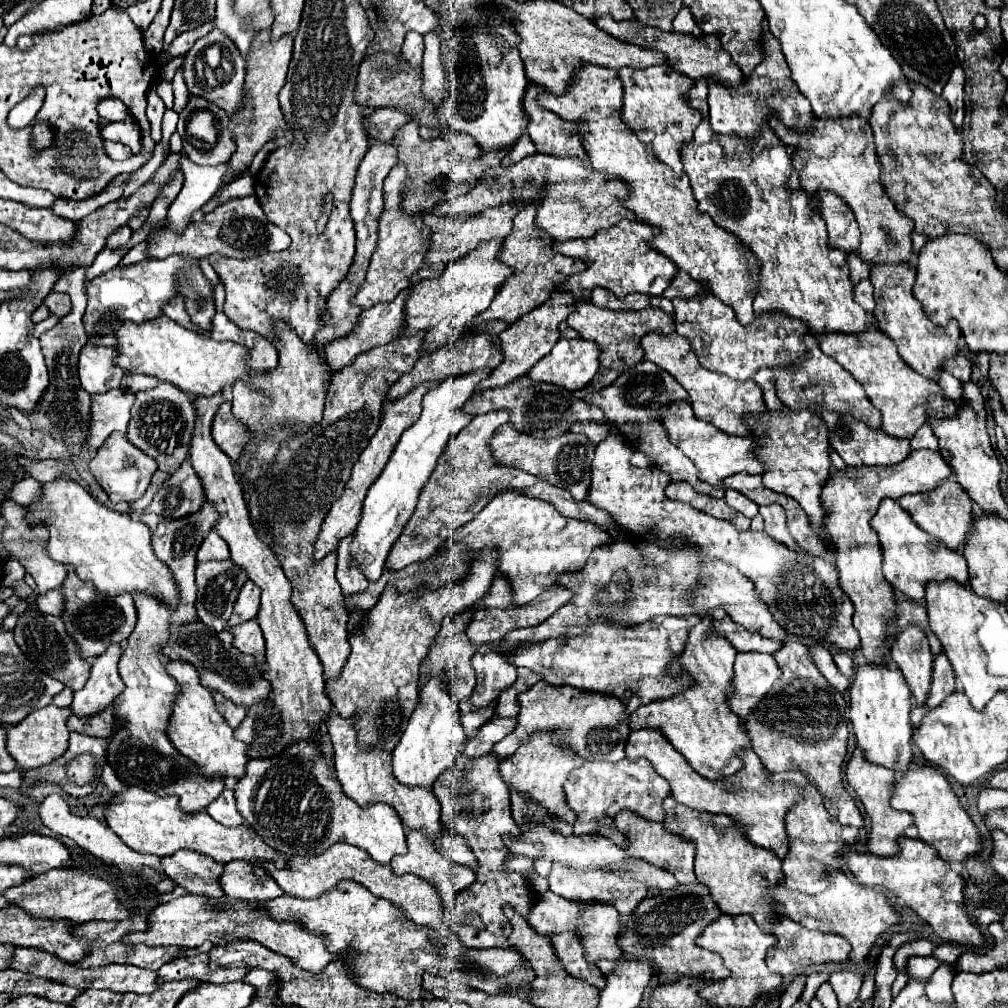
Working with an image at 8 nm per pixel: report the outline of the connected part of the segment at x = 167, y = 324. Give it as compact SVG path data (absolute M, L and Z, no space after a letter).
M167 316L147 320L143 324L123 322L115 332L117 358L115 362L125 372L149 374L159 380L175 384L189 396L213 396L233 386L235 380L249 380L249 366L245 364L245 346L235 342L217 342L211 336L195 330L185 330Z

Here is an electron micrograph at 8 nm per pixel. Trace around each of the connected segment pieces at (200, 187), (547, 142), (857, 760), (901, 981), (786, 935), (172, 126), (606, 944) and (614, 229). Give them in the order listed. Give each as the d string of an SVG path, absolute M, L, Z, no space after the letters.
M183 154L181 170L185 174L185 184L167 212L169 216L167 226L177 232L181 232L191 222L191 214L199 210L205 202L209 202L217 188L221 188L227 164L219 164L219 168L197 166Z
M529 84L525 94L525 112L529 112L529 136L541 154L571 156L583 160L585 168L591 168L587 162L581 140L577 140L577 128L567 120L561 120L557 114L537 106L537 94L545 92L535 84Z
M857 746L853 750L853 756L851 756L849 764L847 764L845 776L847 776L849 786L855 790L855 794L863 802L865 812L867 812L867 816L871 820L869 836L867 836L867 842L865 842L867 850L871 854L875 854L875 856L893 856L893 854L897 854L897 836L901 836L907 826L913 826L913 820L909 818L907 812L899 812L899 810L893 810L889 806L891 786L895 782L895 772L889 770L889 768L881 768L881 766L869 764L867 758L865 758L865 752Z
M905 965L898 971L897 978L895 978L893 986L891 986L891 998L895 998L899 994L899 990L907 984L908 978L907 967Z
M782 916L777 920L777 926L773 931L778 938L776 946L770 948L766 955L766 964L770 972L777 974L806 974L806 967L817 965L841 965L849 964L849 952L851 952L851 944L839 936L839 934L831 934L831 932L819 932L819 930L807 930L801 924L793 922L791 918Z
M165 110L165 116L163 116L163 140L161 144L169 146L169 136L177 130L177 112L175 110Z
M545 892L537 902L531 906L531 914L527 920L537 932L565 932L565 930L575 930L583 942L585 948L585 958L595 964L597 960L621 960L623 952L615 944L615 936L619 934L619 912L613 906L605 904L579 904L567 898L561 898L553 892Z
M621 220L619 224L611 226L609 230L599 230L589 238L575 238L565 242L553 242L553 252L563 256L571 256L587 264L587 268L575 276L569 276L565 282L557 286L557 290L573 292L573 296L581 296L581 300L591 300L593 288L605 288L613 292L617 298L625 298L633 292L643 292L649 296L661 296L667 288L669 280L677 274L677 266L661 252L647 248L645 240L657 232L649 228L649 224L641 224L635 220Z

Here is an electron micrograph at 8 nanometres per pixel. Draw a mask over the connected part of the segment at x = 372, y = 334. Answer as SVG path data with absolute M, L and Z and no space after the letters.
M403 290L399 292L399 296L393 300L393 302L385 302L385 304L377 304L369 310L363 310L361 316L359 316L359 322L357 322L357 328L339 338L339 340L333 340L333 344L329 342L325 346L325 354L327 354L327 366L329 366L329 372L341 372L345 366L353 364L353 360L363 354L363 352L369 352L371 348L375 346L383 346L383 344L389 344L391 340L395 340L399 336L399 332L403 330L403 304L405 304L405 298L407 298L407 292L409 290Z

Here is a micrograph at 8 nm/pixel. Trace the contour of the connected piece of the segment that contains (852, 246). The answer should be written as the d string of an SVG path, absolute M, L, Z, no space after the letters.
M817 192L815 204L829 230L829 246L845 252L855 252L859 248L859 232L849 206L831 192Z

